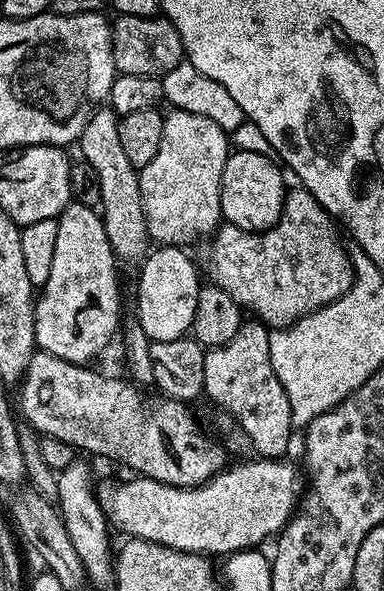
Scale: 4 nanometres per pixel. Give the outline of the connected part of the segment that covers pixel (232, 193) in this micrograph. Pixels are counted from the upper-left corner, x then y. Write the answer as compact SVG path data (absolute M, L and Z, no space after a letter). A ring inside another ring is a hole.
M235 150L224 165L222 178L222 217L242 231L266 231L276 225L286 199L287 184L282 184L279 164L256 152Z

